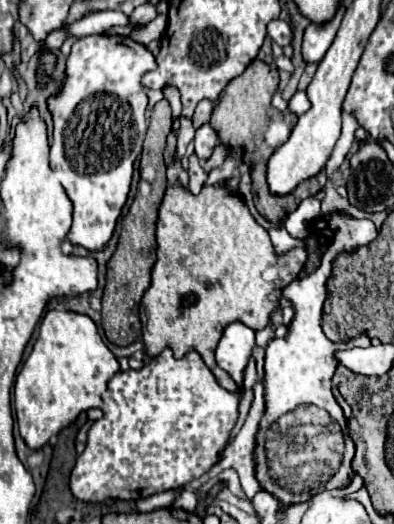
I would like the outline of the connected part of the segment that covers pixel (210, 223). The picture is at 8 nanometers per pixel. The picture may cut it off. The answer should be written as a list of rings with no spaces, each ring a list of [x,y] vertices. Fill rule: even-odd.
[[[180,185],[168,187],[158,213],[156,243],[158,259],[152,267],[152,285],[144,293],[138,309],[146,355],[156,357],[166,347],[170,347],[174,351],[174,357],[182,359],[188,351],[196,351],[200,353],[208,369],[214,373],[216,381],[226,391],[232,391],[232,377],[224,369],[220,369],[214,359],[214,349],[222,337],[222,331],[236,321],[244,323],[254,331],[264,329],[270,321],[272,311],[280,303],[280,283],[290,283],[304,269],[308,259],[306,249],[298,247],[286,255],[276,255],[268,231],[254,221],[244,201],[238,195],[230,193],[226,187],[212,185],[204,185],[200,195],[192,195]],[[268,267],[274,267],[278,271],[278,279],[264,279]]]

